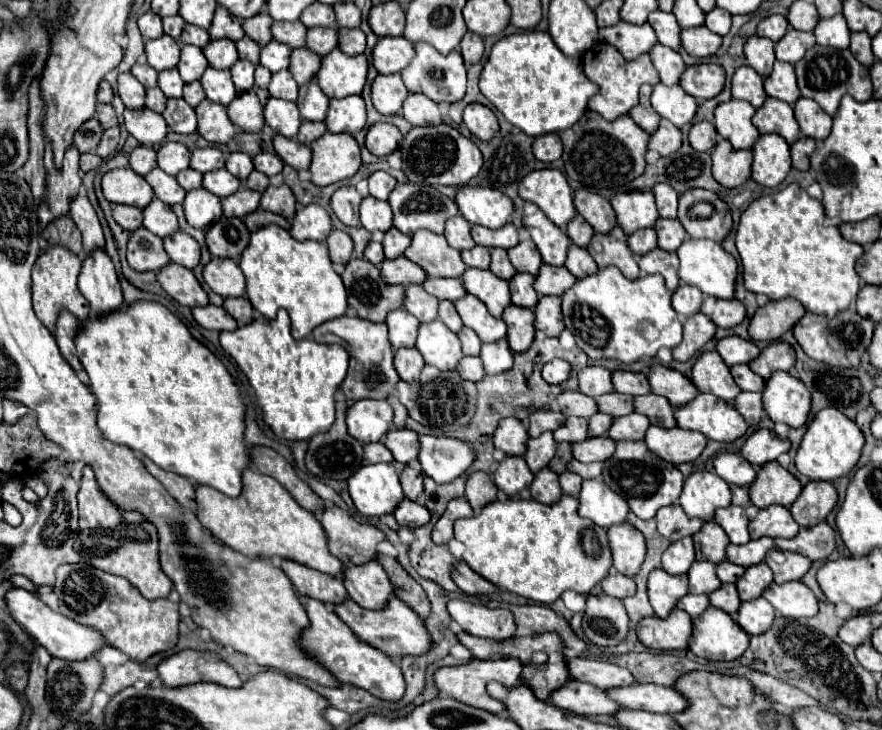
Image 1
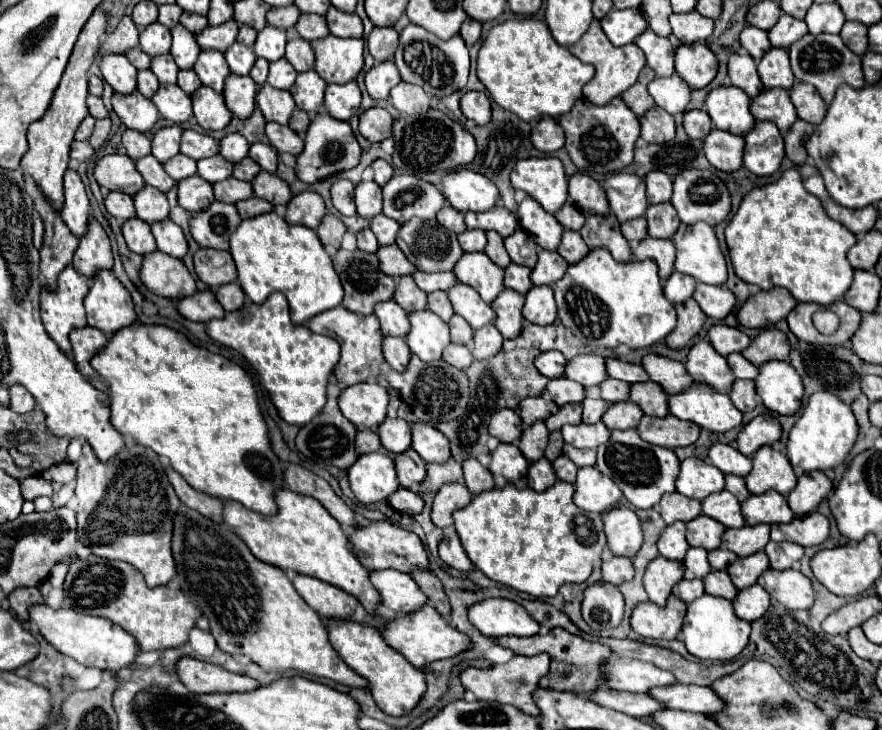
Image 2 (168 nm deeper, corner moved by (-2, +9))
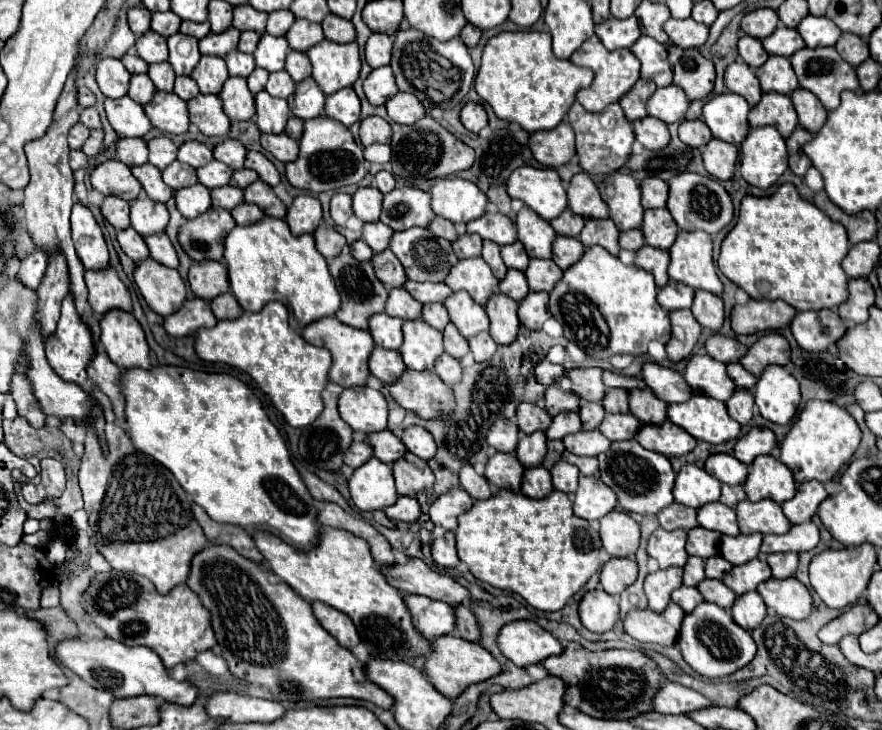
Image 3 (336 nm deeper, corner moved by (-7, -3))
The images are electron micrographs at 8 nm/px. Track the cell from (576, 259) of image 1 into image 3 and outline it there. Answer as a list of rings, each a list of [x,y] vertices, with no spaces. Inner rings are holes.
[[[558,236],[554,242],[554,256],[552,260],[562,268],[570,268],[570,264],[576,264],[584,254],[584,246],[578,238],[568,238],[568,236]]]

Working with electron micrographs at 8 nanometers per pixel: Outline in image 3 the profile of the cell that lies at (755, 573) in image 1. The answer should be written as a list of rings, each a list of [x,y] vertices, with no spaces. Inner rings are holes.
[[[756,558],[756,560],[750,560],[748,564],[734,566],[732,572],[728,572],[722,578],[722,582],[740,596],[740,594],[746,594],[750,590],[756,590],[756,586],[760,582],[766,582],[770,576],[772,576],[772,572],[770,572],[768,562],[762,562]]]

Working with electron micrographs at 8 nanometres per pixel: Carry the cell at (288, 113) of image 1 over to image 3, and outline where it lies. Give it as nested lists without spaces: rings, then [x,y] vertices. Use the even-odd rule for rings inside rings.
[[[263,90],[254,96],[256,104],[256,118],[254,122],[262,132],[282,134],[286,122],[290,118],[290,108],[284,98],[276,98]]]

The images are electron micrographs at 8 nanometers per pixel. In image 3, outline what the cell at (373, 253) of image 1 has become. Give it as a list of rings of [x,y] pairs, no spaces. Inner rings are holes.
[[[364,240],[352,242],[352,244],[350,244],[350,250],[352,250],[352,256],[354,256],[356,260],[362,260],[362,262],[370,262],[372,256],[374,256],[374,252],[370,250],[370,246],[368,246]]]

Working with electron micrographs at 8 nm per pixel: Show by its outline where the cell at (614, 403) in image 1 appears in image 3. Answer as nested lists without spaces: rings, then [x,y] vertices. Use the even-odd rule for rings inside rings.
[[[608,388],[602,400],[602,406],[608,414],[626,414],[628,412],[628,392],[624,388]]]

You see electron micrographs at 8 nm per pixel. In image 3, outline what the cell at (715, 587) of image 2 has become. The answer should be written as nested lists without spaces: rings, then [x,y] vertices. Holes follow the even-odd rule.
[[[706,578],[706,580],[702,580],[702,584],[698,584],[698,590],[706,602],[718,604],[720,608],[726,608],[726,610],[730,610],[736,600],[736,594],[726,584],[722,584],[722,580]]]

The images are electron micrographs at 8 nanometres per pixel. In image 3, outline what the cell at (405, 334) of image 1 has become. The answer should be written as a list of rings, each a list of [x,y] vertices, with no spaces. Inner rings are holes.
[[[386,312],[370,318],[368,332],[372,334],[374,342],[382,348],[398,350],[402,346],[402,320],[392,318]]]

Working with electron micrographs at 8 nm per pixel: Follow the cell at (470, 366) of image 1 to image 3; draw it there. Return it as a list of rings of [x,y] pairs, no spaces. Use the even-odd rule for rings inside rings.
[[[442,354],[438,358],[438,364],[434,368],[434,372],[446,382],[446,384],[458,384],[462,378],[462,364],[460,360],[456,360],[450,354]]]

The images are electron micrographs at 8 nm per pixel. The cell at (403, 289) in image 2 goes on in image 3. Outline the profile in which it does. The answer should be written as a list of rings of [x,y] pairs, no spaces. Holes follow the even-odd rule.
[[[394,288],[390,290],[388,302],[386,302],[386,314],[402,320],[416,320],[422,316],[422,304],[414,300],[404,288]]]

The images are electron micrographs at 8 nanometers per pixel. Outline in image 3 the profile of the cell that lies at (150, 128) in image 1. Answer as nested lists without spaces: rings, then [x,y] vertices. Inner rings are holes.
[[[128,96],[118,98],[118,100],[106,98],[104,108],[106,108],[108,122],[118,132],[118,136],[138,136],[138,138],[142,138],[152,130],[152,122],[146,116],[144,108],[138,102],[130,100]]]

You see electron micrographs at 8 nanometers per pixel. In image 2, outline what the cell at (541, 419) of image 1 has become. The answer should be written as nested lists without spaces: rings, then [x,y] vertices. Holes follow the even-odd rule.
[[[537,396],[537,398],[525,398],[525,400],[521,400],[519,416],[521,416],[521,420],[523,420],[525,426],[531,426],[537,420],[547,420],[557,410],[559,408],[557,408],[557,404],[553,400]]]

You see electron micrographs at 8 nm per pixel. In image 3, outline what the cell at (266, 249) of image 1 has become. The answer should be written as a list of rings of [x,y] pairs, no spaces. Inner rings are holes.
[[[266,216],[254,226],[236,226],[224,244],[230,290],[246,312],[260,312],[270,300],[282,302],[290,312],[290,326],[300,332],[308,324],[334,316],[340,310],[340,296],[324,256],[316,250],[314,236],[292,236],[288,224]]]

